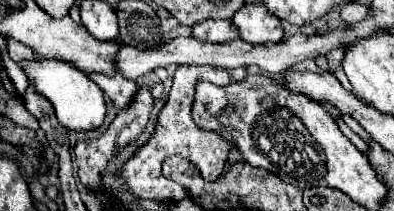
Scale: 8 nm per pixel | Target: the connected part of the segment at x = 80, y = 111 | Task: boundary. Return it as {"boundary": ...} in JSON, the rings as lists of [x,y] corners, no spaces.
{"boundary":[[[35,59],[35,61],[21,61],[21,71],[27,77],[29,87],[33,87],[41,97],[45,97],[53,109],[61,125],[73,131],[95,129],[105,119],[105,99],[101,87],[89,79],[81,69],[61,59]]]}

